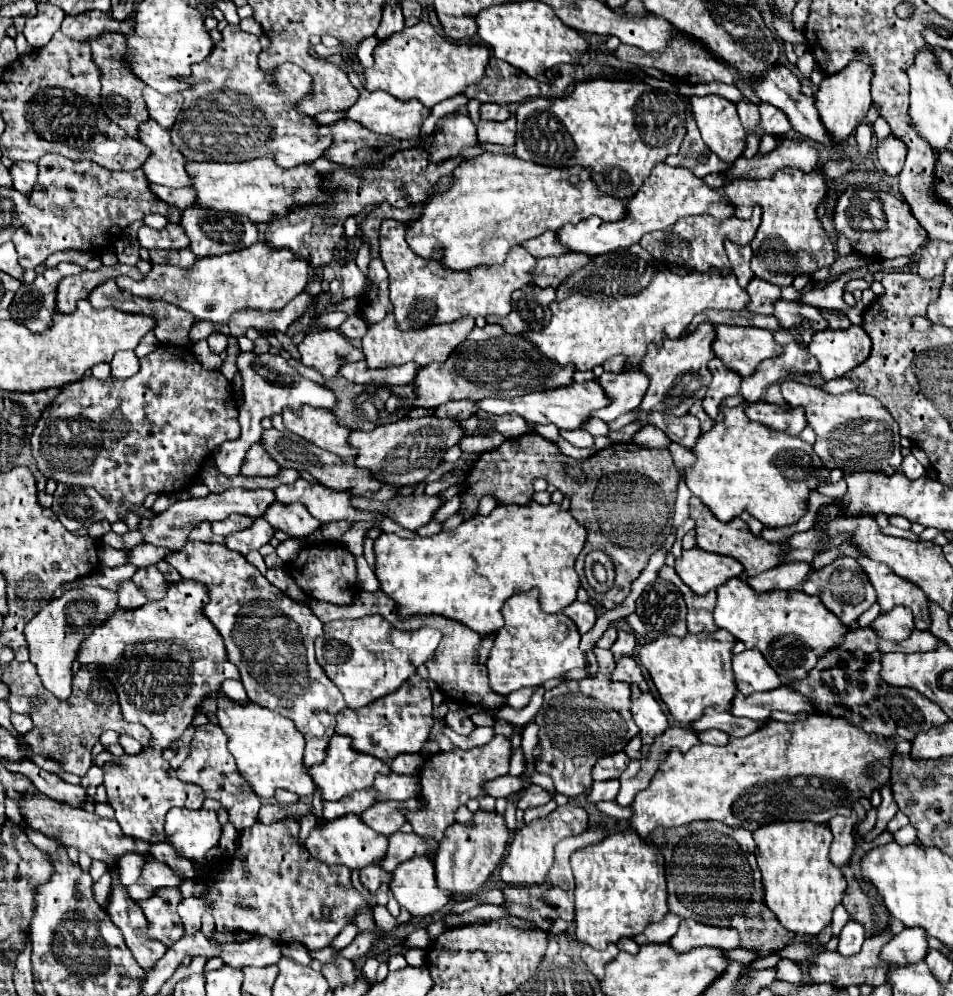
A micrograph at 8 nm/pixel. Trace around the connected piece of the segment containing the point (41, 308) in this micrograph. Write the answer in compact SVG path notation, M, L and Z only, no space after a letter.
M60 262L56 268L48 268L44 274L38 274L36 280L32 284L22 284L22 288L16 292L16 300L14 304L8 308L12 318L24 326L28 326L32 332L40 334L44 330L48 330L52 326L52 316L56 312L56 288L60 284L62 278L70 276L70 274L80 274L84 268L78 264L70 264L70 262Z

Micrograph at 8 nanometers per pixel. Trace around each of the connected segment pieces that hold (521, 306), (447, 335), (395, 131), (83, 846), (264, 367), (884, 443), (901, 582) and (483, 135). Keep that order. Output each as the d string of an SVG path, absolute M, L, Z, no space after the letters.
M526 286L526 290L514 292L512 312L504 318L498 318L498 322L488 322L488 324L500 324L510 334L540 330L552 318L550 302L554 302L554 298L556 298L554 288Z
M388 312L382 322L368 328L368 334L362 338L362 352L364 352L370 368L402 366L408 362L416 362L420 366L426 366L432 362L444 362L450 356L450 352L462 340L466 340L466 336L470 334L472 328L474 328L474 318L466 316L466 318L460 318L452 324L436 324L436 326L420 328L420 330L408 330L408 332L404 330L402 332L394 322L394 314Z
M349 62L349 80L354 87L362 87L362 90L360 90L358 102L348 110L348 118L364 124L368 130L372 130L376 134L388 134L388 136L396 136L396 138L416 138L418 132L420 132L422 120L430 116L430 108L422 106L414 98L412 100L398 100L388 92L368 92L368 90L364 90L362 82L352 66L353 63Z
M38 792L38 798L22 796L20 810L22 810L22 814L26 814L26 822L34 830L46 834L48 838L54 838L54 834L58 834L58 838L54 838L54 840L60 840L64 846L74 846L80 852L86 852L90 858L104 862L106 866L116 864L128 852L134 852L134 854L140 854L140 856L146 856L150 852L148 842L124 836L114 818L100 818L92 812L82 810L82 808L70 808L66 804L52 800L52 798L46 798L40 792Z
M242 352L238 356L238 370L242 372L242 378L244 378L244 404L240 408L242 434L240 434L238 440L224 442L216 450L216 468L218 468L220 474L226 474L226 476L240 474L240 466L242 466L242 460L244 460L248 448L252 444L256 444L260 440L260 436L262 436L262 426L260 426L262 418L282 414L282 410L286 406L294 408L294 410L300 410L302 406L334 410L334 406L338 404L338 398L330 388L300 376L282 356L274 356L270 352L268 354Z
M796 380L780 382L782 396L788 406L802 406L806 410L808 424L816 432L816 454L824 460L826 468L838 468L842 472L882 472L884 468L900 470L900 434L892 414L874 398L860 392L844 392L840 396L826 394L812 384Z
M858 558L860 566L866 570L872 586L878 592L878 604L882 612L892 610L892 606L908 606L914 612L914 626L918 630L928 630L930 628L930 610L928 610L928 596L914 586L912 582L906 582L904 578L896 576L886 564L874 562L870 558Z
M512 116L506 122L486 122L486 120L480 120L476 124L476 130L480 142L511 146L514 145L516 140L516 118Z

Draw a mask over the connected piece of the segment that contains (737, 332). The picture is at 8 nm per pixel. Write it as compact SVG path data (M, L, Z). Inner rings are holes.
M716 324L716 340L712 348L716 358L736 370L742 378L750 376L762 360L782 354L782 346L774 340L772 332L754 326Z

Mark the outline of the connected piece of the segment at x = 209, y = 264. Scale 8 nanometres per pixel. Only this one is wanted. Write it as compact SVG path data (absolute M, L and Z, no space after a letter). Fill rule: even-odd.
M256 242L250 248L222 254L206 256L198 260L192 268L178 268L168 264L154 264L144 280L136 282L128 276L118 276L116 282L122 290L132 292L140 298L164 300L182 310L194 314L196 320L226 322L230 314L244 308L256 310L280 310L294 296L298 296L310 278L310 264L304 258L294 256L288 248L272 248L268 242Z

